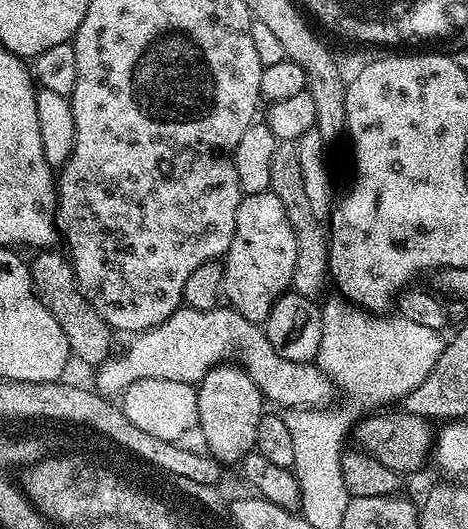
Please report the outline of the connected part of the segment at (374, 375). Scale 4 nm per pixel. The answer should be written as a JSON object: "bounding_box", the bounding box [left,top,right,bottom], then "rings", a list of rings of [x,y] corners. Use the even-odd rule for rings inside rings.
{"bounding_box":[316,299,444,406],"rings":[[[345,299],[321,305],[322,337],[316,363],[322,373],[354,400],[374,406],[401,402],[436,366],[444,347],[441,331],[410,322],[399,314],[375,314],[356,310]]]}

